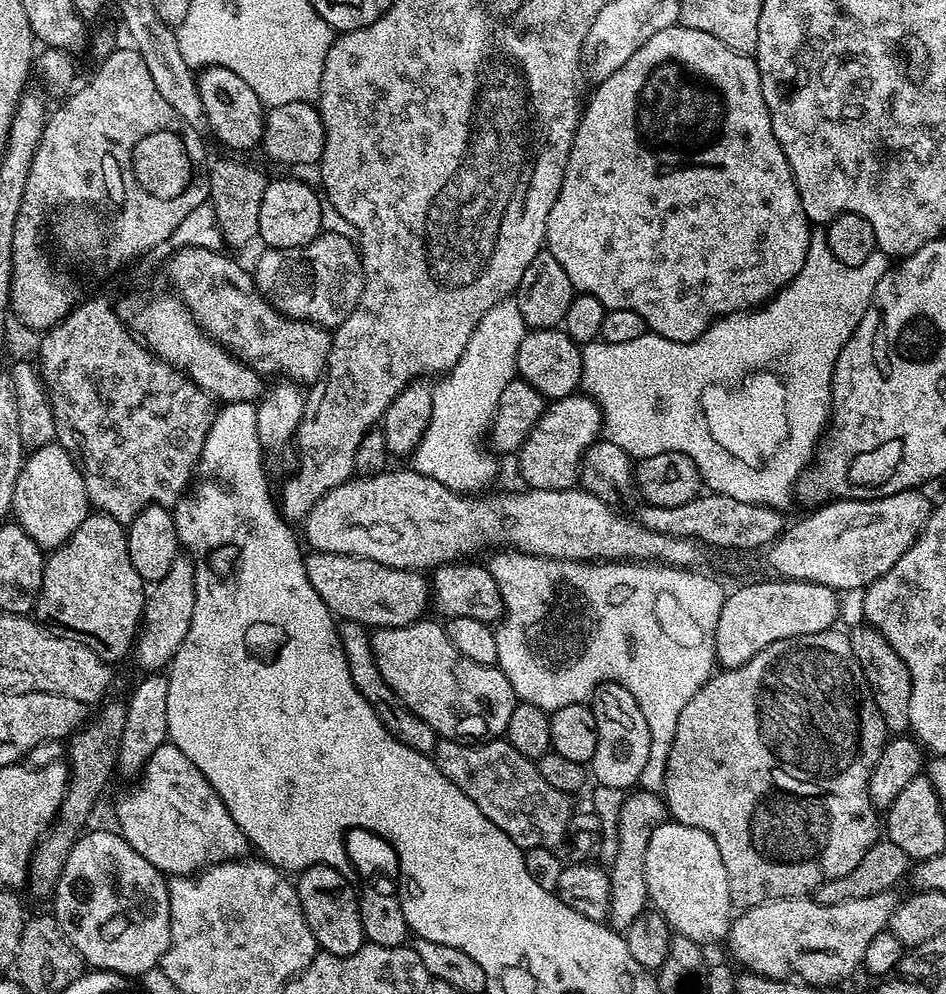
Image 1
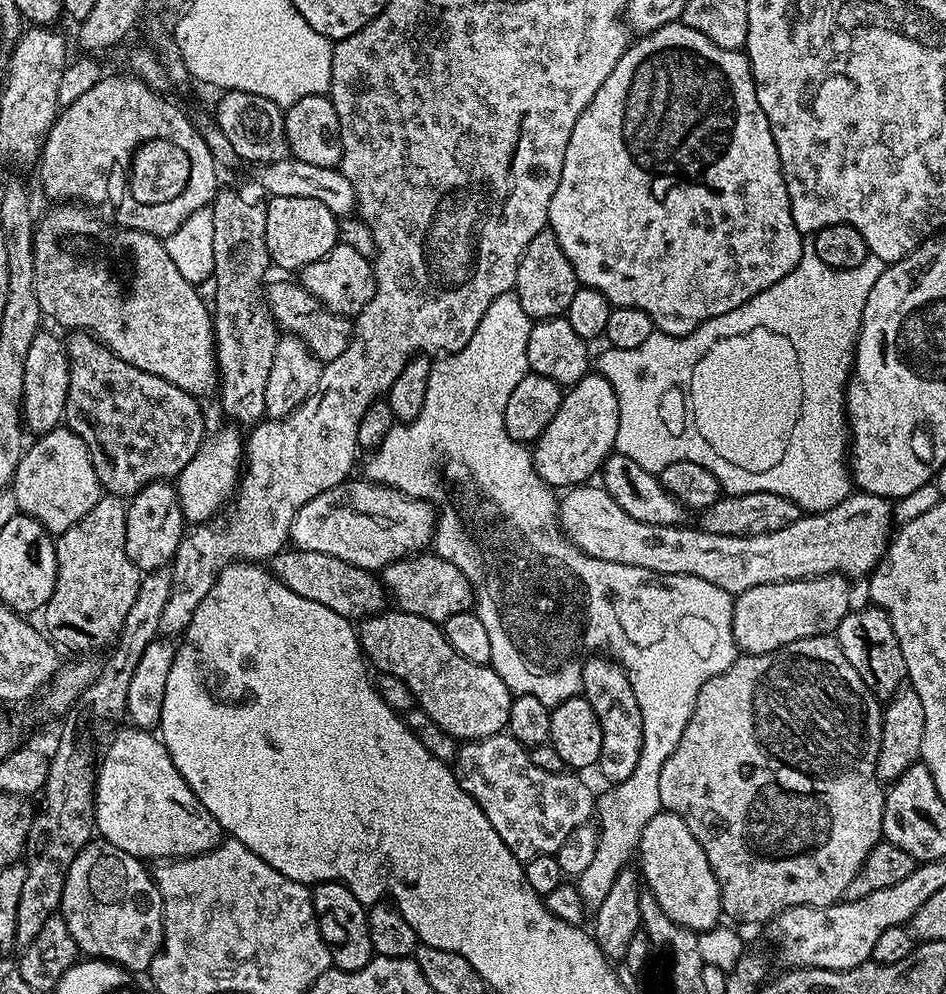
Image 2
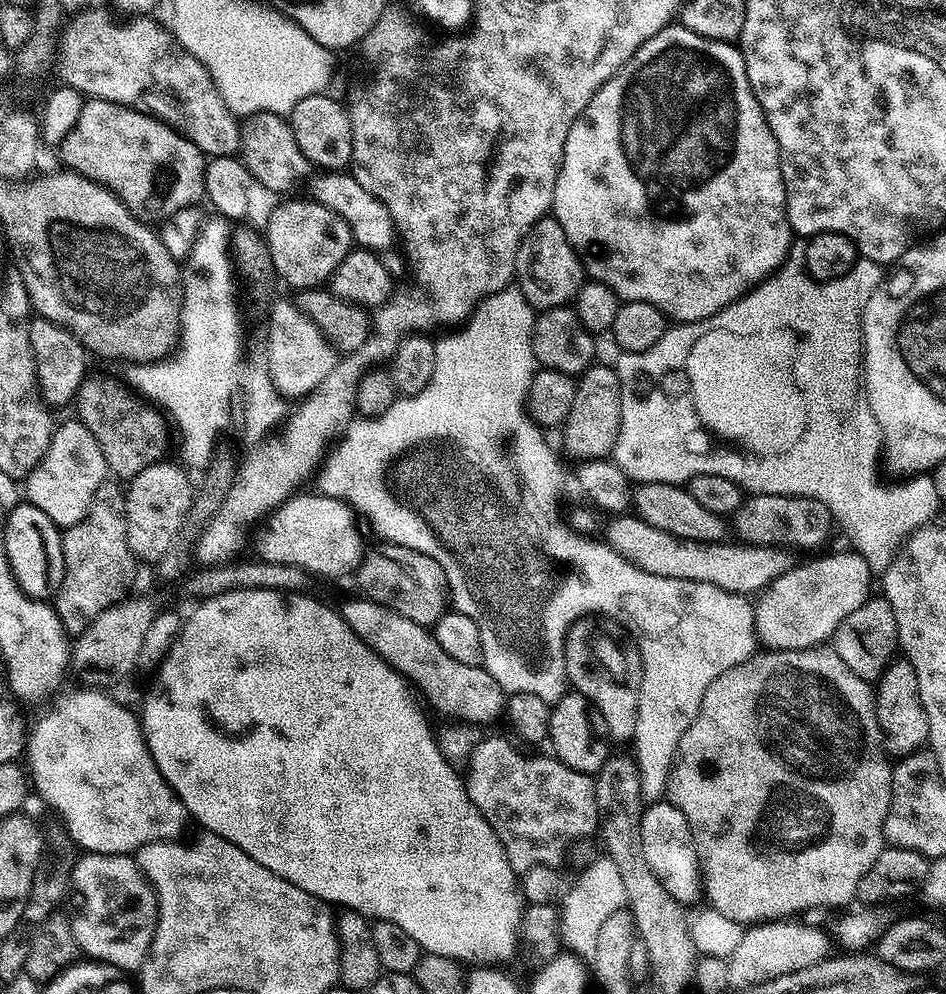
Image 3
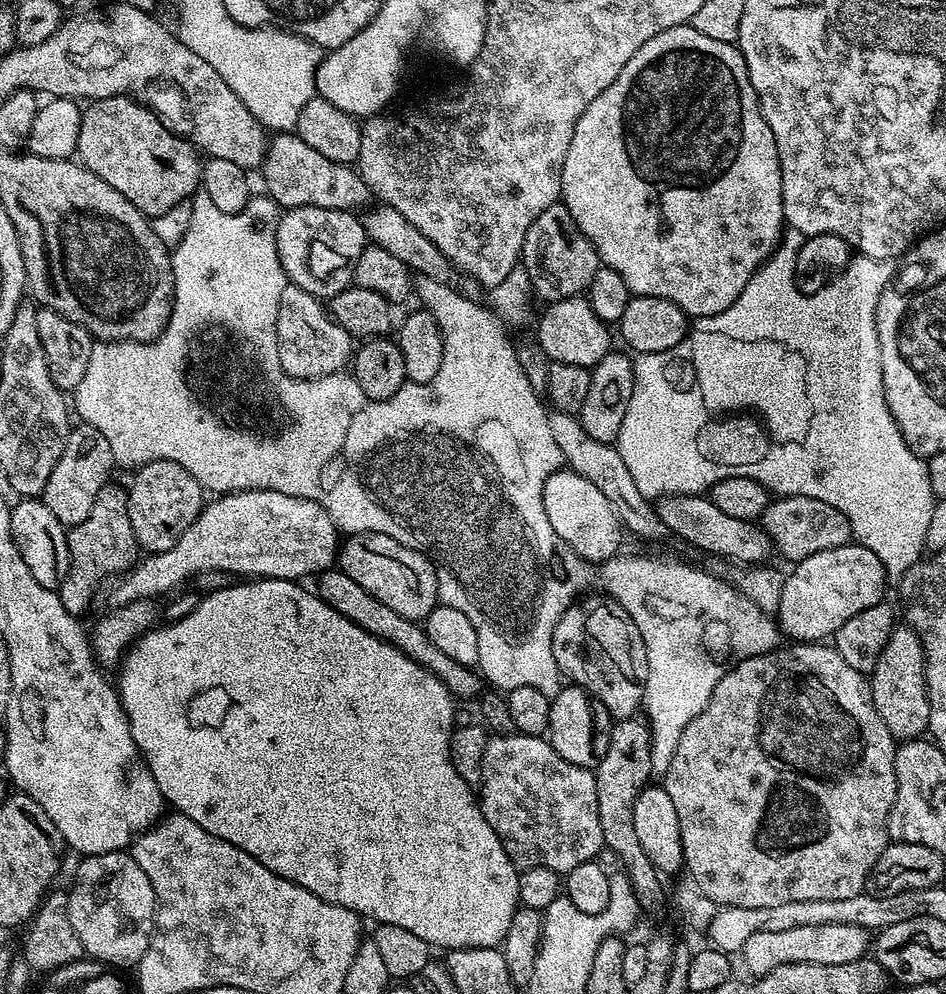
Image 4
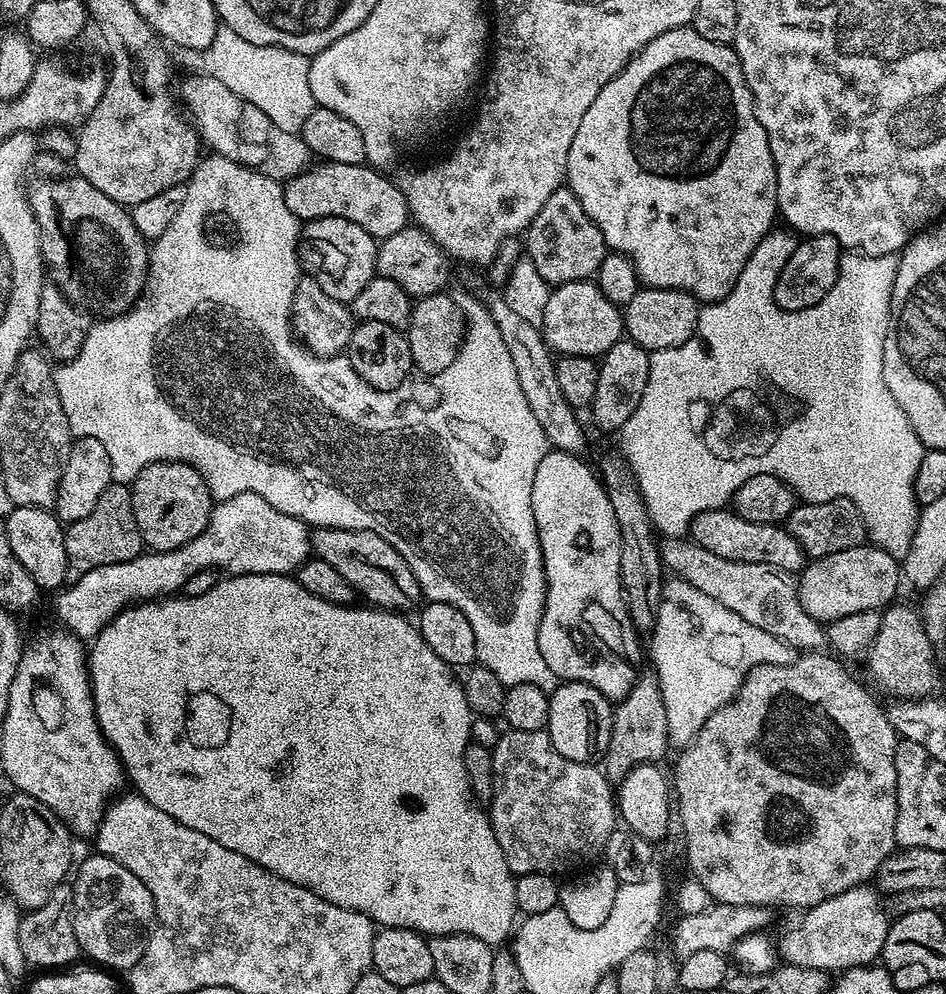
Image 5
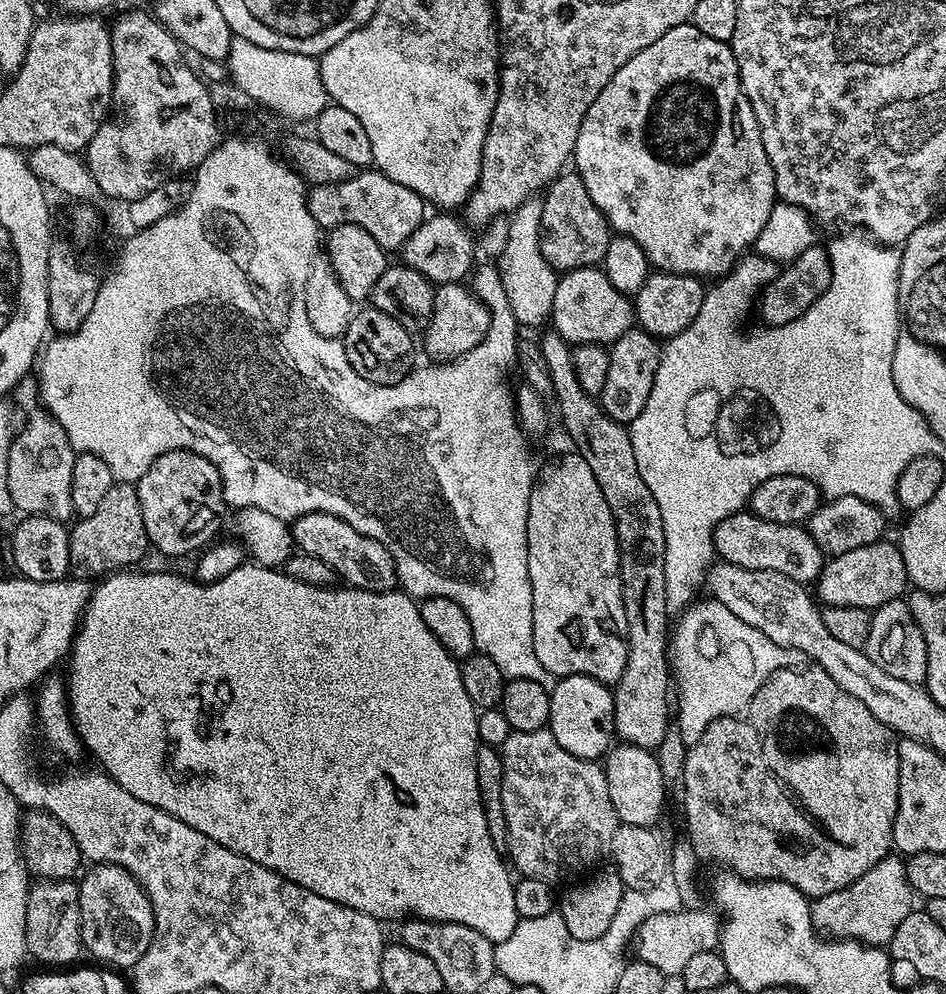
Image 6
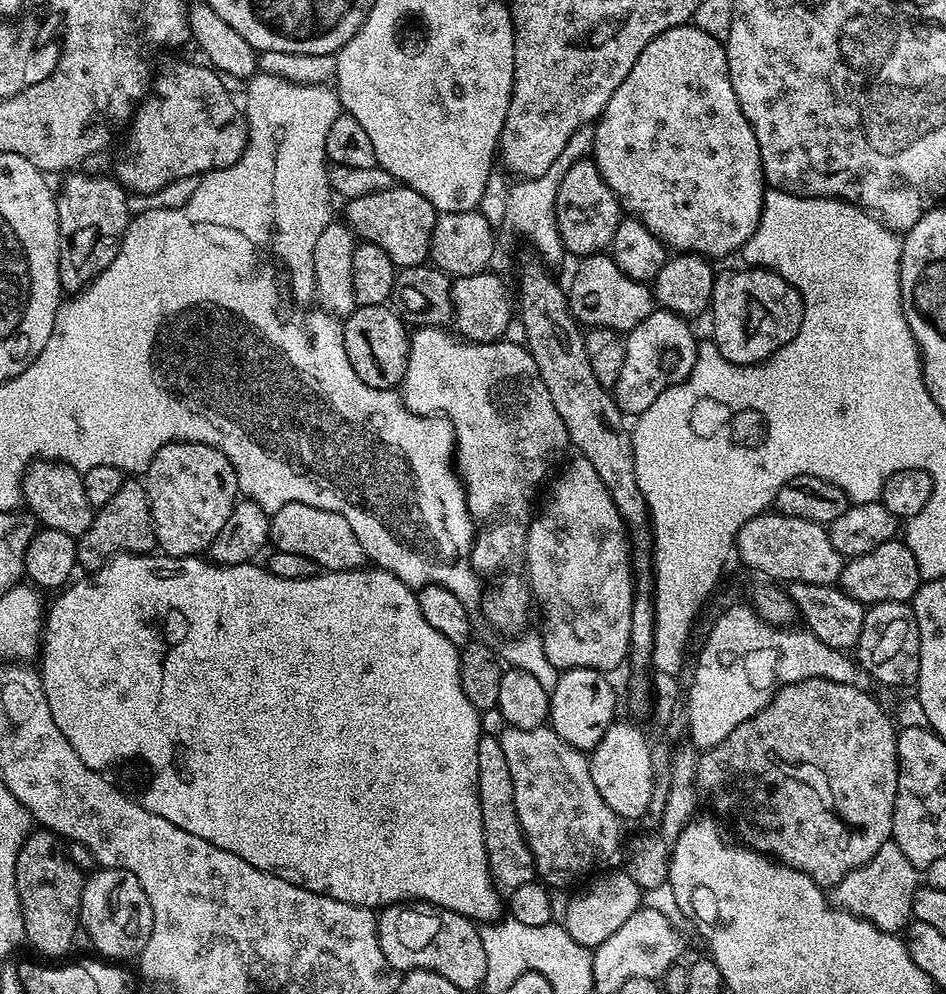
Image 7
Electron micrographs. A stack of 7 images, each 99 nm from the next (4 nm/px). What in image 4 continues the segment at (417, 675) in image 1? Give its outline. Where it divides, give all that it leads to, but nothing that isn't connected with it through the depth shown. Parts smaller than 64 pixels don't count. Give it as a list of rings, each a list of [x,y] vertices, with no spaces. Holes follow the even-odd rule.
[[[333,566],[328,571],[319,573],[317,580],[320,581],[314,585],[314,591],[322,602],[326,602],[326,606],[338,610],[343,616],[350,618],[350,622],[362,626],[370,634],[382,638],[388,644],[393,644],[423,668],[429,668],[452,691],[453,697],[459,698],[461,701],[463,701],[462,699],[468,700],[471,696],[472,699],[479,697],[482,691],[482,677],[479,671],[473,670],[469,665],[454,662],[454,658],[442,654],[442,650],[438,650],[438,646],[434,646],[434,642],[430,642],[430,638],[417,621],[402,618],[402,614],[390,610],[390,606],[378,602],[378,598],[374,598],[374,594],[366,594],[366,590],[362,590],[362,586],[358,586],[358,582],[354,582],[354,578],[350,578],[350,574],[341,572],[339,567]]]

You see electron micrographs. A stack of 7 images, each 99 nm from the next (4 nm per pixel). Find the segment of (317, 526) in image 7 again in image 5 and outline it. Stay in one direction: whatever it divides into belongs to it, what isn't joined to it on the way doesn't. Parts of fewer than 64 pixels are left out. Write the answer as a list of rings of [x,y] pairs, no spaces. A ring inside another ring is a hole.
[[[316,528],[310,539],[315,559],[330,562],[330,566],[334,566],[334,570],[346,578],[349,586],[368,599],[365,601],[369,605],[389,610],[408,610],[404,608],[415,609],[421,603],[418,578],[414,578],[402,554],[398,554],[398,550],[394,550],[394,546],[390,546],[390,542],[378,534],[349,528]]]

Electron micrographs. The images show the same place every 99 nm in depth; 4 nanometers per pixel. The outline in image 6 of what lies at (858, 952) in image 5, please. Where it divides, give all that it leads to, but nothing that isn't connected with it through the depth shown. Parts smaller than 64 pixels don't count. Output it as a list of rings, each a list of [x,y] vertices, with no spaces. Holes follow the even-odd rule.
[[[889,854],[881,858],[862,878],[850,882],[842,890],[834,890],[834,894],[815,897],[811,901],[812,906],[812,924],[817,933],[825,938],[834,940],[857,940],[860,944],[869,946],[888,946],[891,945],[894,938],[894,930],[906,922],[906,918],[914,911],[914,893],[908,875],[906,874],[906,863],[899,855]]]

